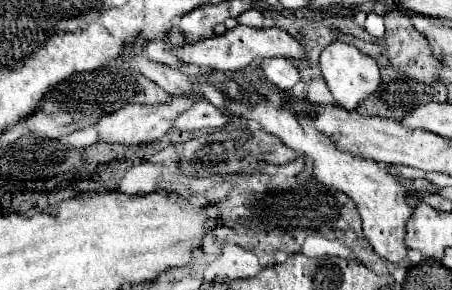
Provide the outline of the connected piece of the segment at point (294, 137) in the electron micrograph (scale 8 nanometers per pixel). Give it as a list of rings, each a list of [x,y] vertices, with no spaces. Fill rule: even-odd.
[[[251,72],[251,76],[247,74],[231,74],[231,78],[235,78],[241,86],[245,84],[253,84],[255,88],[259,88],[259,92],[263,92],[271,102],[269,104],[259,104],[259,106],[239,106],[239,104],[227,104],[229,110],[233,114],[251,118],[255,122],[259,122],[263,126],[263,130],[267,130],[269,134],[277,136],[279,140],[283,140],[285,146],[289,146],[291,150],[299,152],[301,156],[311,158],[311,168],[313,168],[313,176],[327,188],[335,188],[337,192],[343,192],[349,200],[355,202],[357,212],[363,220],[363,234],[369,240],[369,244],[373,246],[373,250],[389,260],[389,262],[401,262],[407,256],[407,248],[405,248],[405,222],[407,218],[413,214],[413,206],[407,202],[405,194],[407,190],[395,180],[395,176],[383,166],[377,164],[373,160],[365,160],[347,152],[337,150],[331,140],[327,136],[319,136],[319,132],[311,126],[309,120],[297,120],[293,112],[297,112],[297,108],[303,108],[297,100],[293,100],[293,104],[289,108],[279,108],[279,100],[285,96],[279,88],[273,88],[259,72]]]

